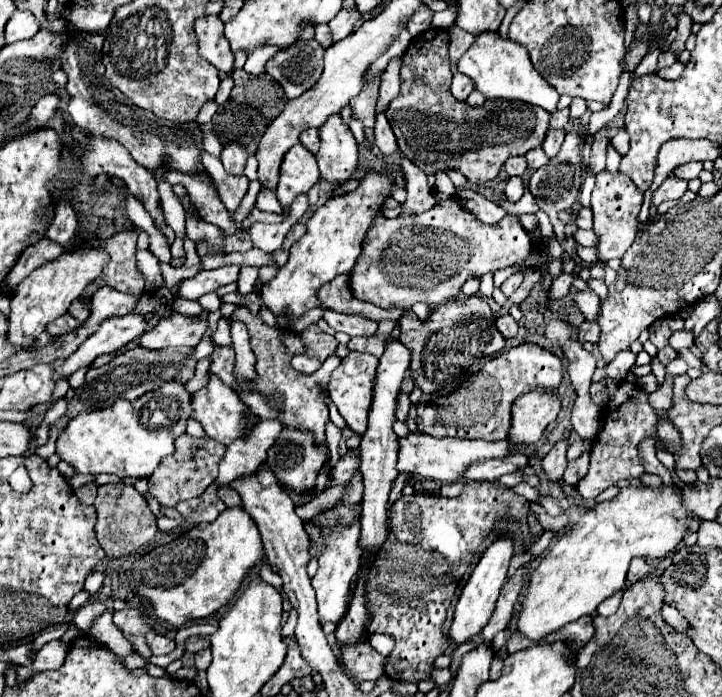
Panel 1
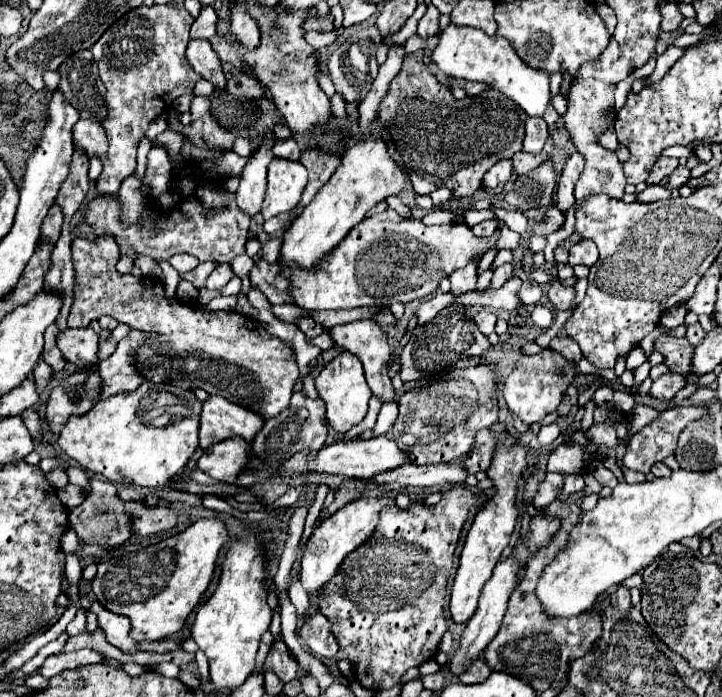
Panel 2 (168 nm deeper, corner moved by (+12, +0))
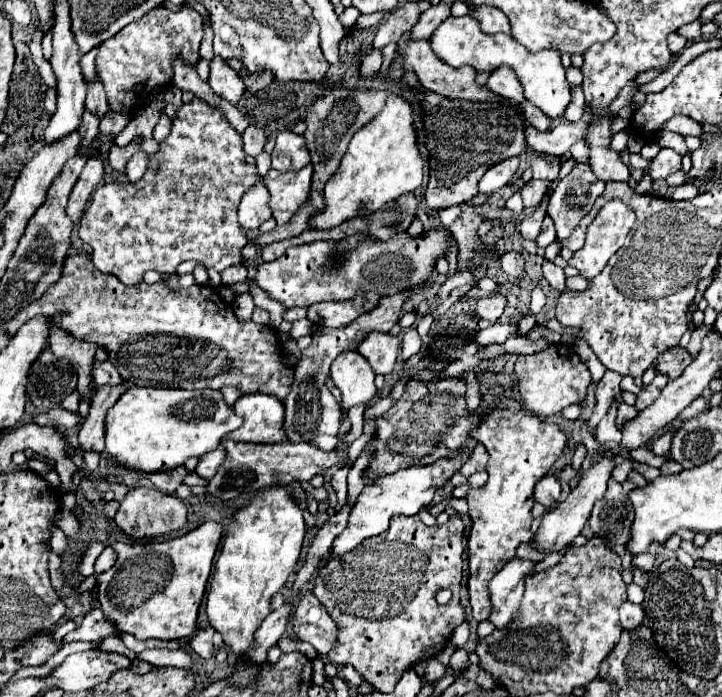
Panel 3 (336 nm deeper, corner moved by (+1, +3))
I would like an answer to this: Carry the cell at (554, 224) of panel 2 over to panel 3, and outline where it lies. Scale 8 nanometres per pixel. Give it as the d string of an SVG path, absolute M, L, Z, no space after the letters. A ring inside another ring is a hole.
M545 216L545 220L543 220L543 228L541 228L541 234L537 236L537 246L547 248L547 246L549 246L551 242L555 242L555 240L557 240L557 236L555 236L555 226L553 226L551 218Z

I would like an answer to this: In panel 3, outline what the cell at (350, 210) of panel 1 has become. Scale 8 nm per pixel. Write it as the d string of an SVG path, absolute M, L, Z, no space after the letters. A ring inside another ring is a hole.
M391 94L385 108L351 138L339 170L325 184L323 196L327 208L311 218L311 228L327 230L355 218L357 214L381 210L387 202L397 200L401 194L417 190L421 186L421 178L423 160L417 148L413 108L407 98Z

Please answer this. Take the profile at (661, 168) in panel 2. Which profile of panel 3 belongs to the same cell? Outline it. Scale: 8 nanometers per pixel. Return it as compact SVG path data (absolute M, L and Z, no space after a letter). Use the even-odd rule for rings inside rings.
M661 148L661 152L651 160L651 166L649 166L653 180L667 178L677 170L681 170L681 154L671 148Z

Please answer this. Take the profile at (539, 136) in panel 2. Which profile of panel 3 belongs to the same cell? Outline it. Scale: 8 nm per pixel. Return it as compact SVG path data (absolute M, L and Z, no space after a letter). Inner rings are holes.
M523 102L523 112L525 112L525 118L537 128L537 130L549 130L551 128L551 120L539 110L539 108L535 108L535 106L531 106L531 102Z

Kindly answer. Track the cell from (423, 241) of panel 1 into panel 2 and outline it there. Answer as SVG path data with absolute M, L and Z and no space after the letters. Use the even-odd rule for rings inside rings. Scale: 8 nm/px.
M388 209L376 213L360 225L356 225L348 237L318 265L314 271L302 271L292 267L292 297L294 303L304 309L356 309L356 307L390 307L392 303L410 303L434 293L442 281L442 277L450 277L456 269L464 267L480 259L484 253L496 247L500 239L500 231L492 237L476 237L472 227L466 223L450 223L450 225L434 225L428 227L420 219L406 219L406 217L388 217Z

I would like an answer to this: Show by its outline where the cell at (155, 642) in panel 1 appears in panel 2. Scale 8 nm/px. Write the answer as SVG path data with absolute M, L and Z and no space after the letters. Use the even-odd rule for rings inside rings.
M92 601L90 603L90 611L94 611L98 615L98 625L104 629L108 643L116 645L118 649L122 649L124 653L138 653L138 643L132 641L132 637L128 637L130 633L130 621L128 617L120 617L108 609L104 609L104 605L100 605L100 601Z

